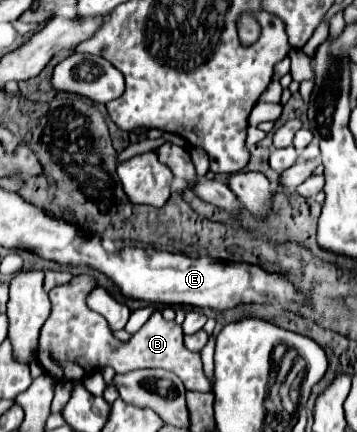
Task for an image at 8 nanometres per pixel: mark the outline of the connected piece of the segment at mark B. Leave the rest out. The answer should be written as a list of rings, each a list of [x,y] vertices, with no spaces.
[[[80,274],[74,276],[68,284],[56,286],[50,290],[52,300],[52,312],[48,320],[44,322],[38,338],[38,362],[50,374],[56,382],[68,382],[68,380],[82,380],[92,370],[102,370],[106,366],[112,366],[116,374],[126,374],[132,370],[158,366],[164,370],[174,372],[186,386],[186,390],[198,390],[198,392],[210,392],[210,380],[204,376],[202,360],[198,352],[186,350],[182,342],[182,328],[174,320],[164,320],[162,314],[156,310],[148,322],[128,340],[120,342],[114,338],[106,320],[98,316],[97,312],[90,310],[86,304],[88,294],[98,286],[94,276]]]

